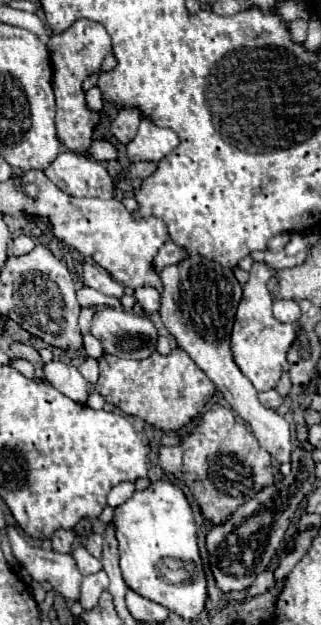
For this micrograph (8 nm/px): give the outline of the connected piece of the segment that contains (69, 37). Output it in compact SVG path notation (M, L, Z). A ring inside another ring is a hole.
M81 18L71 24L61 34L51 34L47 42L51 66L53 66L53 90L57 98L57 138L71 150L89 156L89 146L93 142L93 130L101 120L101 112L89 110L83 92L83 80L95 74L103 58L111 52L111 38L103 24Z

